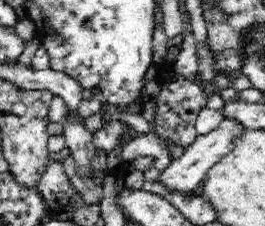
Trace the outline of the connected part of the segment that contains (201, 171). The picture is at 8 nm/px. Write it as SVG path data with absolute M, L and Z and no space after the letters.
M224 118L217 130L213 130L211 134L199 135L197 140L186 148L182 156L173 159L167 168L160 171L156 182L160 185L162 184L164 189L168 190L170 194L175 194L175 192L177 194L189 194L198 191L203 176L207 174L207 171L225 153L230 151L233 140L237 140L237 136L241 134L241 130L244 130L244 126L241 126L234 120L227 120Z

